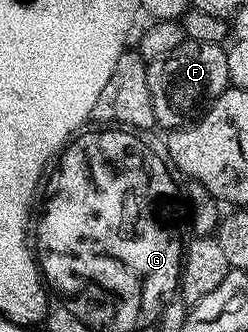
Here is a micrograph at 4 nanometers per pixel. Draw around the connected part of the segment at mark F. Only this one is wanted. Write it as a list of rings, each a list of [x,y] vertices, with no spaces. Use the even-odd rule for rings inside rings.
[[[186,39],[179,47],[175,47],[175,51],[171,51],[171,55],[163,55],[163,59],[155,59],[148,62],[149,70],[147,71],[147,88],[151,90],[151,107],[155,107],[155,119],[160,128],[165,128],[165,131],[180,131],[186,127],[192,126],[194,123],[206,116],[208,107],[212,101],[220,102],[224,98],[225,90],[230,88],[231,82],[229,80],[229,68],[227,67],[227,49],[224,44],[217,44],[215,42],[199,42],[190,41]]]

